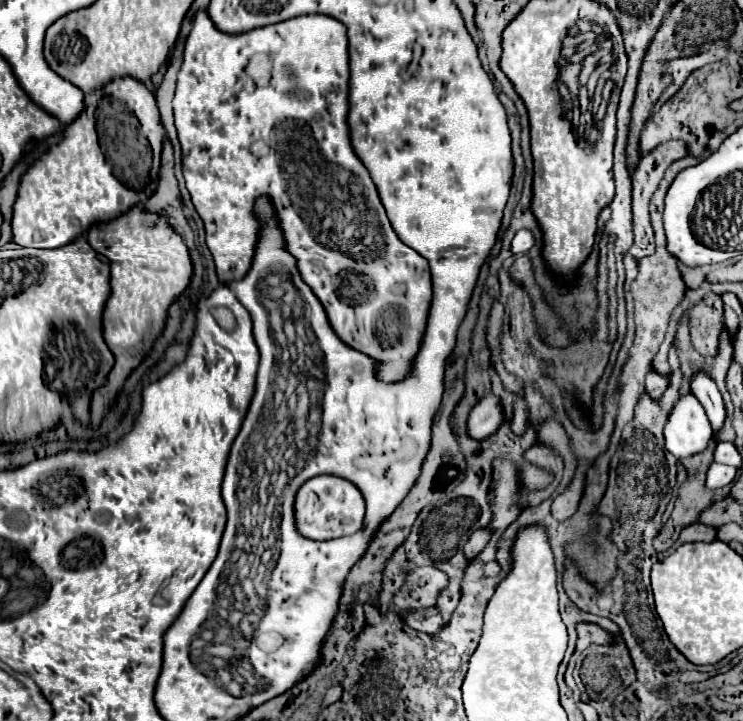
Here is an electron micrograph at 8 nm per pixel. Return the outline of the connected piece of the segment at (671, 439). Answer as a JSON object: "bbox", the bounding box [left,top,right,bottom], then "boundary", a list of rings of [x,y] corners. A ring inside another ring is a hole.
{"bbox":[665,395,713,457],"boundary":[[[685,395],[673,407],[665,425],[665,447],[677,457],[701,453],[713,437],[703,405],[695,395]]]}

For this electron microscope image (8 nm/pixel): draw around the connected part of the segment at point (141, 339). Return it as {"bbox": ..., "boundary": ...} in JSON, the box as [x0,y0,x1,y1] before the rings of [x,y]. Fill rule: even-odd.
{"bbox":[87,205,191,423],"boundary":[[[141,205],[131,207],[117,219],[97,223],[87,231],[87,241],[97,253],[111,261],[111,297],[103,313],[103,337],[115,357],[115,365],[107,375],[105,389],[93,391],[89,413],[97,423],[111,407],[111,397],[117,393],[135,369],[143,355],[151,349],[155,337],[163,329],[165,313],[173,299],[187,287],[191,277],[191,259],[183,237],[171,227],[167,215],[147,213]]]}

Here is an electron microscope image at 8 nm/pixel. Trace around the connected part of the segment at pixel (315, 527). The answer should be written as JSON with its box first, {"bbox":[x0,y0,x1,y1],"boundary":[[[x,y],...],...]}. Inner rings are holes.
{"bbox":[295,475,365,541],"boundary":[[[317,475],[301,485],[295,495],[295,527],[297,531],[313,541],[329,541],[345,535],[353,535],[363,525],[365,501],[357,487],[347,479],[335,475]]]}

